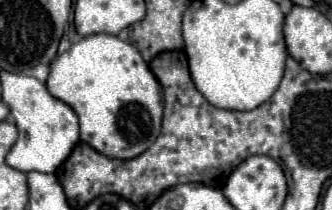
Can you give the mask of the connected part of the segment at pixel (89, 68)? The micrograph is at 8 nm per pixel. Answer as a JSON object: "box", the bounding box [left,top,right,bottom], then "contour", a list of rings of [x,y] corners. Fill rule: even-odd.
{"box":[47,34,163,160],"contour":[[[111,34],[85,36],[81,42],[73,44],[67,52],[57,56],[51,62],[47,90],[75,110],[81,124],[81,140],[109,158],[121,158],[121,160],[135,158],[141,152],[145,152],[159,136],[163,116],[161,86],[153,76],[153,72],[149,70],[147,62],[141,58],[139,50],[125,40],[119,40],[117,36]]]}

